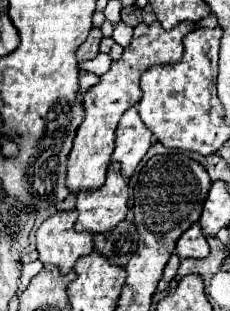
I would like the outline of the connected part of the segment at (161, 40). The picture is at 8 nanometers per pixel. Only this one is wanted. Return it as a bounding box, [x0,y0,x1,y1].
[66,21,196,195]

